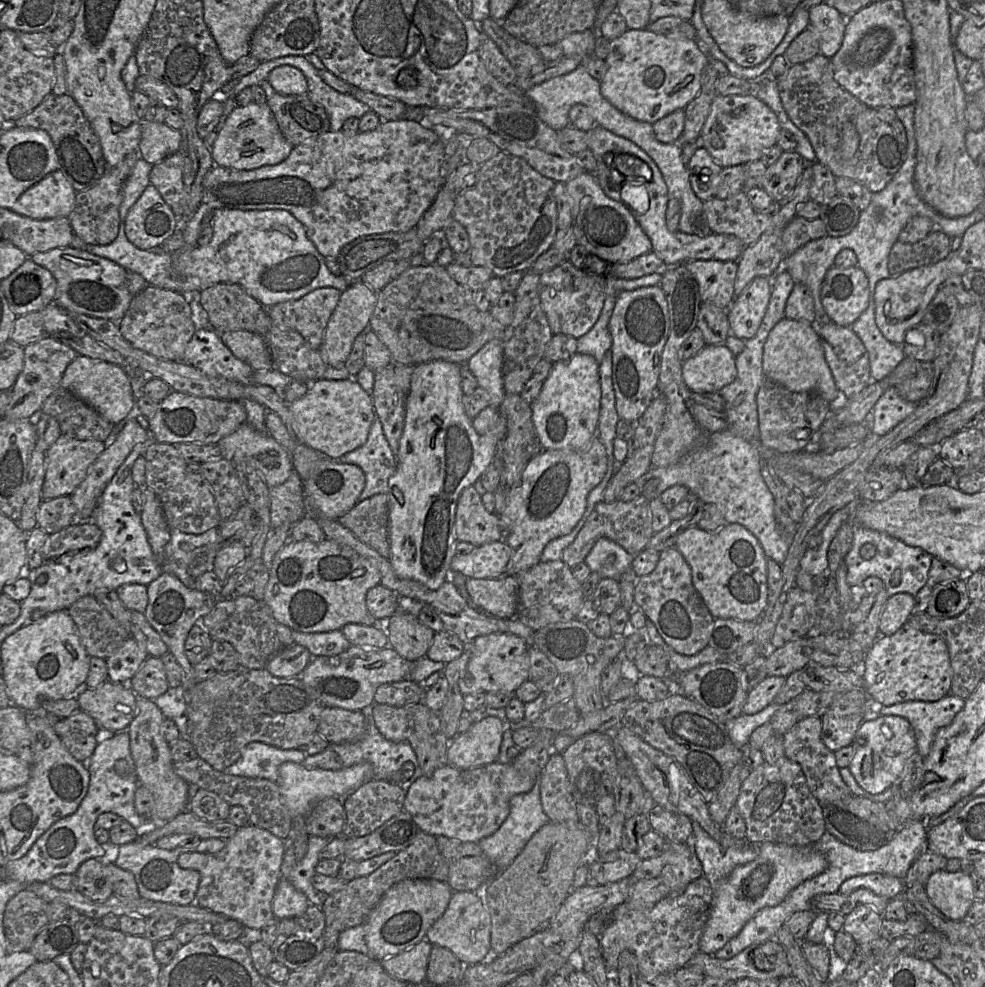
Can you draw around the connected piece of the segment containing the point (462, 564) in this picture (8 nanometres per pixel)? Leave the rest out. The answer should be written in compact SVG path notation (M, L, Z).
M504 540L476 546L468 554L456 554L450 565L453 571L461 572L467 578L500 578L507 576L505 568L511 558L512 550Z

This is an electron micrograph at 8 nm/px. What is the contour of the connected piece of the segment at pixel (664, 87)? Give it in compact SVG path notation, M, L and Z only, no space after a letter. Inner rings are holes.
M627 29L619 37L610 40L609 52L604 62L606 72L600 81L602 96L622 113L638 121L653 124L676 110L684 109L698 95L708 57L702 53L695 40L669 37L649 29Z

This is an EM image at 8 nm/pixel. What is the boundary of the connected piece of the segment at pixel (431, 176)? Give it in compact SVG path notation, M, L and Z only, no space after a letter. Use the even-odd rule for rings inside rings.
M407 119L381 120L374 130L368 132L358 131L355 134L346 134L341 130L336 132L328 131L315 138L307 139L299 145L293 146L289 156L281 163L264 165L252 170L236 170L214 165L203 180L201 202L209 205L214 210L287 210L304 226L307 238L314 244L317 251L324 258L336 259L345 245L359 237L386 232L405 232L413 229L424 211L431 205L440 187L443 185L444 143L432 129L425 127L423 124L424 123L416 120Z

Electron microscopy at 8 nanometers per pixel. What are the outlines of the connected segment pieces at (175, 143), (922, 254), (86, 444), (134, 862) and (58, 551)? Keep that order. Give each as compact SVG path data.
M142 121L141 139L138 147L140 157L145 161L154 165L166 157L179 151L182 141L180 130L175 130L168 126L165 122L146 122Z
M938 228L913 244L898 240L890 251L889 272L899 275L914 268L932 265L950 252L951 238Z
M59 437L47 451L43 500L71 497L106 447L102 441Z
M137 841L121 846L113 844L111 847L117 853L115 865L134 875L141 897L179 905L193 903L200 883L200 872L179 866L178 857L181 854L181 847L164 850L156 845L141 845Z
M76 521L69 527L50 535L44 548L44 562L62 555L89 552L97 547L102 532L92 521Z

